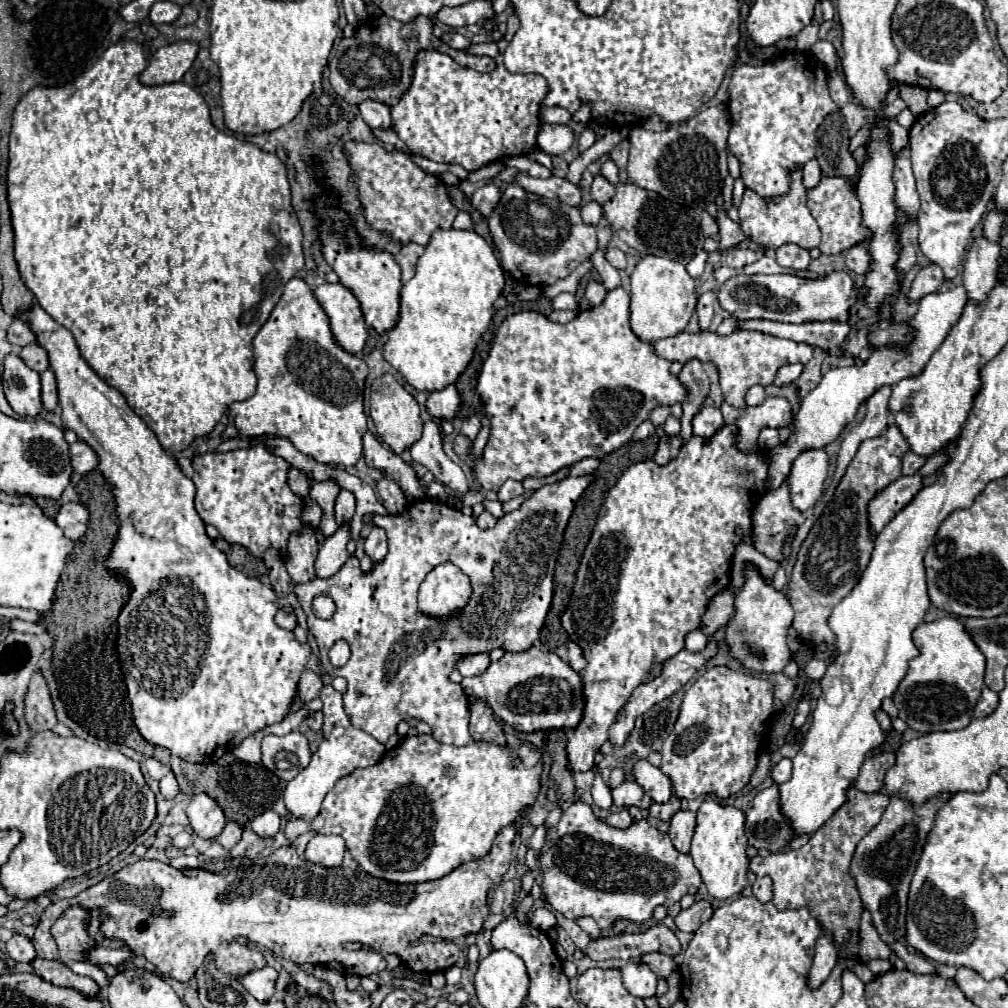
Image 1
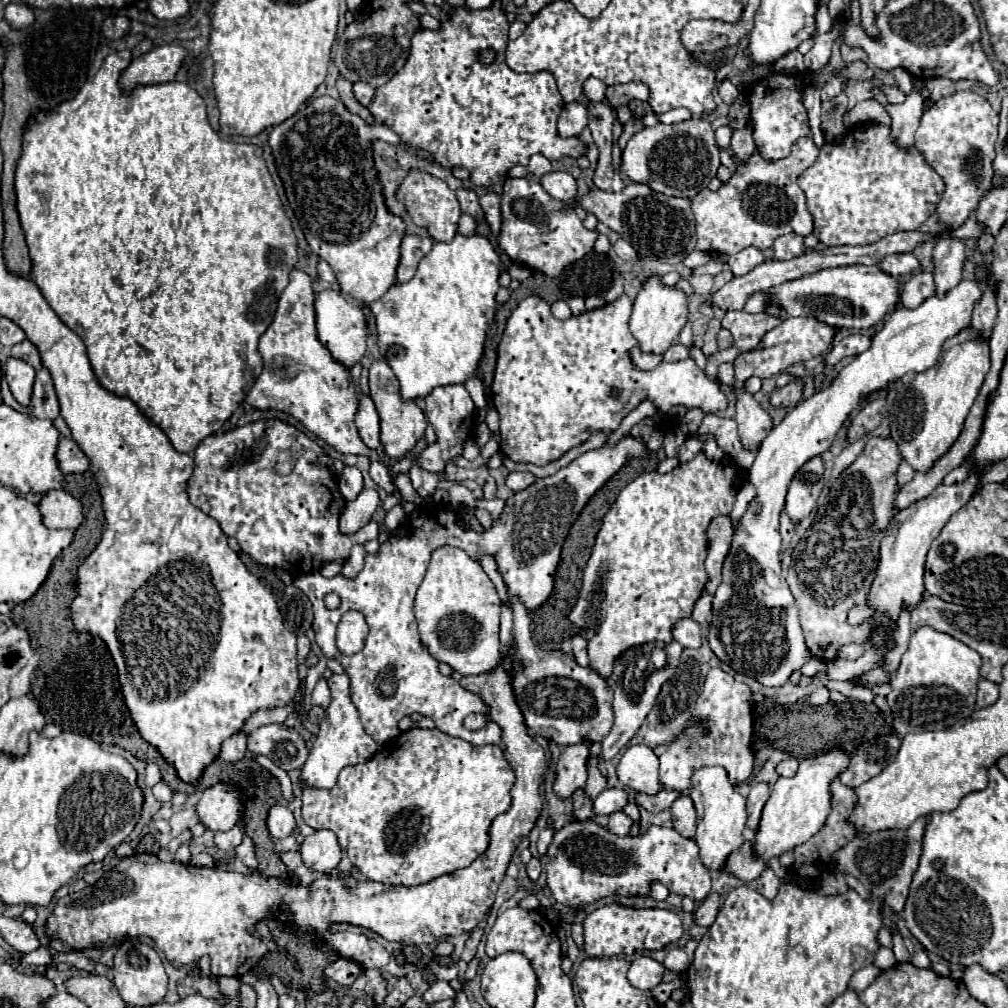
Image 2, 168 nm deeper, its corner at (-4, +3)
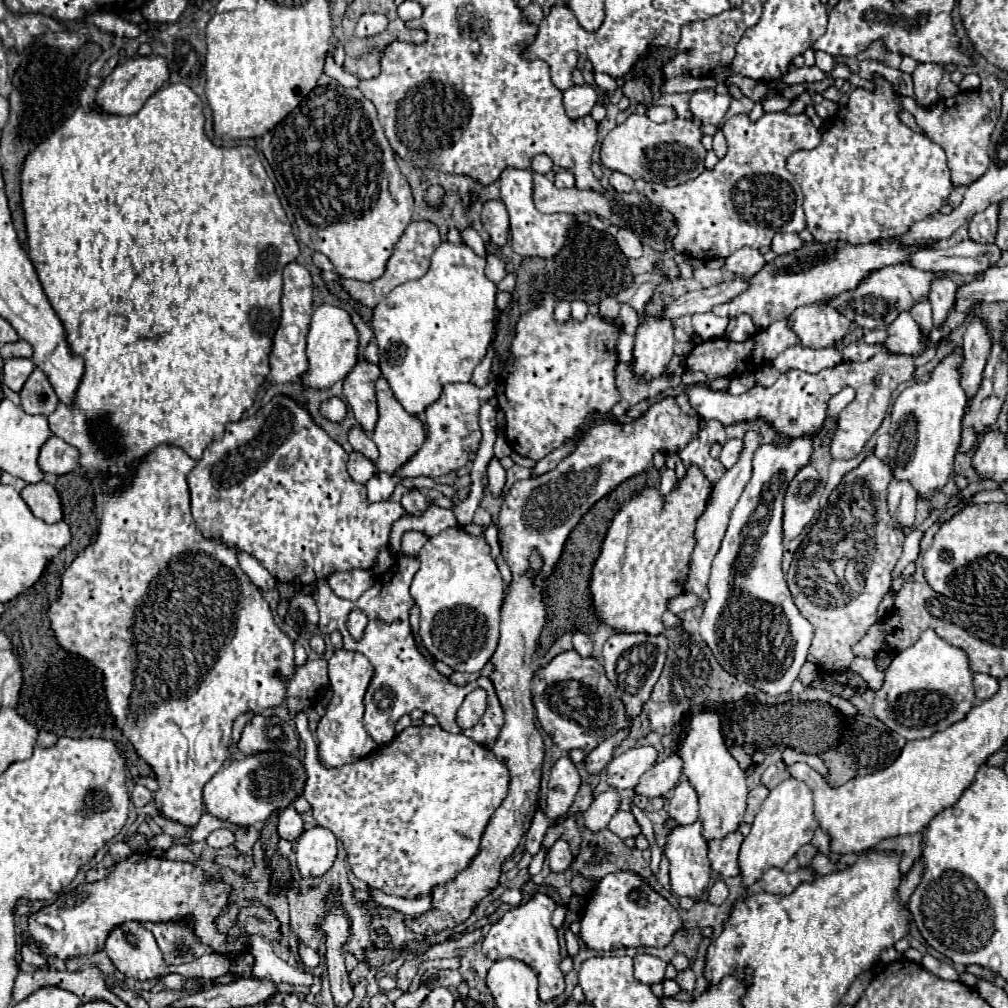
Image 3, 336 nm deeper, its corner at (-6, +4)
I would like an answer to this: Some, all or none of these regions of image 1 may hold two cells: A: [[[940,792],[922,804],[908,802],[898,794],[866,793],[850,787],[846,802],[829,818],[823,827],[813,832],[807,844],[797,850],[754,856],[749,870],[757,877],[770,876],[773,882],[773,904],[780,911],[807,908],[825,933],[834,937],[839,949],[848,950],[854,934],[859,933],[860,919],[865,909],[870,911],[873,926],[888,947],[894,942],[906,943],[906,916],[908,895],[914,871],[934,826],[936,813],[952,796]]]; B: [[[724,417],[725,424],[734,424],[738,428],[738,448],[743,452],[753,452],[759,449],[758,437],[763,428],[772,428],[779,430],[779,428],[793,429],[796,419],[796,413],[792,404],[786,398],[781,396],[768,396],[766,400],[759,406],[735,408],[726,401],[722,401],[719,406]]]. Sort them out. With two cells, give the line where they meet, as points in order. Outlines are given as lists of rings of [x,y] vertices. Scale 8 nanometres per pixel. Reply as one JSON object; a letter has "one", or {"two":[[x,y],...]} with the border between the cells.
{"A":{"two":[[889,795],[888,805],[878,823],[856,845],[851,857],[850,873],[865,908]]},"B":"one"}

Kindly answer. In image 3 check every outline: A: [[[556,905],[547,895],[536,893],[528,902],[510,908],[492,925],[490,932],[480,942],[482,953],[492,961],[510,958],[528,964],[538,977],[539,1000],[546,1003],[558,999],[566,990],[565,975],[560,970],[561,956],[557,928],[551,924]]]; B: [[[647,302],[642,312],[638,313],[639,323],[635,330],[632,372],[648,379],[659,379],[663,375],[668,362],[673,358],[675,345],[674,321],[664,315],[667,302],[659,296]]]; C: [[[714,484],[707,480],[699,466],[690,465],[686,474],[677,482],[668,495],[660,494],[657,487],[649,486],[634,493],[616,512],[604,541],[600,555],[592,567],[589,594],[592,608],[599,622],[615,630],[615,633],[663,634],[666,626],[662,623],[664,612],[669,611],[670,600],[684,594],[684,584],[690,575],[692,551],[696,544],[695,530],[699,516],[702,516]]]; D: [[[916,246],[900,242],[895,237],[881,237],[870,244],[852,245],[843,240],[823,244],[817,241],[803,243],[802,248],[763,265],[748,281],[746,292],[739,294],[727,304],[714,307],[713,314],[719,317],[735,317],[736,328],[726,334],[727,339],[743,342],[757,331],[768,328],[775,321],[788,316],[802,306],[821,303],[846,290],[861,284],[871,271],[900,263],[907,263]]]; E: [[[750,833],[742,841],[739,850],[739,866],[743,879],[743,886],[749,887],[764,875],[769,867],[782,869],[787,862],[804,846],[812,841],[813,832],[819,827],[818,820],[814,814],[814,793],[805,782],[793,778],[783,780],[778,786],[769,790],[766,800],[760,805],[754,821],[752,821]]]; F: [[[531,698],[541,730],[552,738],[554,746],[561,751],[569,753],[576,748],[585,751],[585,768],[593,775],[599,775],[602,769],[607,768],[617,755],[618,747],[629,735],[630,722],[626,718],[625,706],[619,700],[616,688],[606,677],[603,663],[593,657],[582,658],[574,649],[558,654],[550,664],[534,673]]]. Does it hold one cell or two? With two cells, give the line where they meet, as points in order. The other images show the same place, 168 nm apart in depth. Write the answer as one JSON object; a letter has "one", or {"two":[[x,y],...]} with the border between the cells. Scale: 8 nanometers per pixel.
{"A":"one","B":"one","C":"one","D":{"two":[[735,317],[741,313],[748,314],[757,330]]},"E":"one","F":{"two":[[628,727],[620,728],[587,753]]}}

